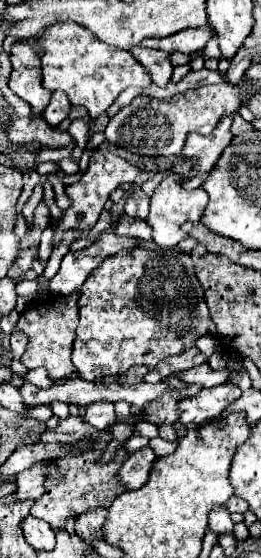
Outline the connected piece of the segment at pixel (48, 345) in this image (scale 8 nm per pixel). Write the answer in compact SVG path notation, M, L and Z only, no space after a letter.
M79 290L73 292L71 296L49 296L47 300L37 298L21 314L21 318L17 322L17 330L25 332L29 336L29 344L27 344L25 354L19 360L27 370L45 366L53 380L65 380L75 372L75 366L71 362L71 352L73 352L75 328L79 324L77 322L77 316L79 316L77 302L79 302Z

